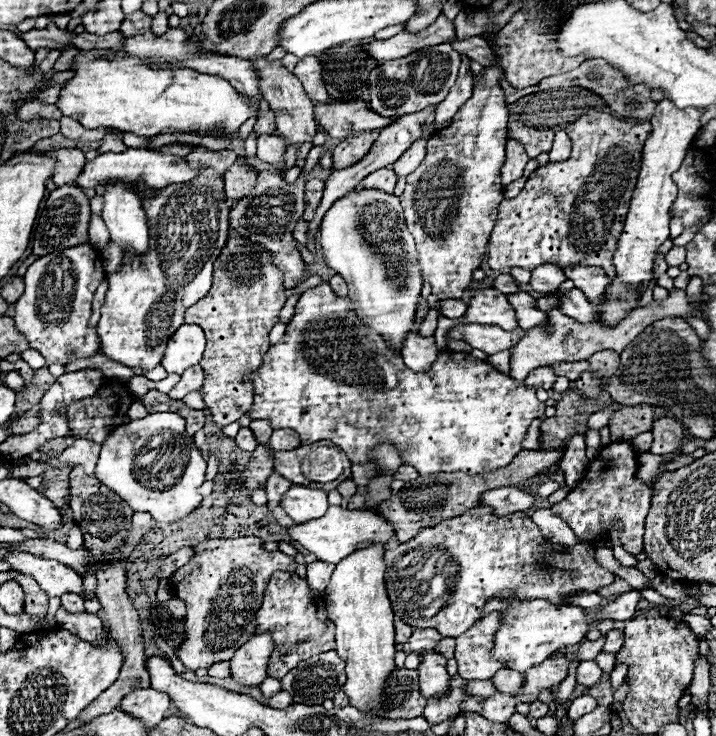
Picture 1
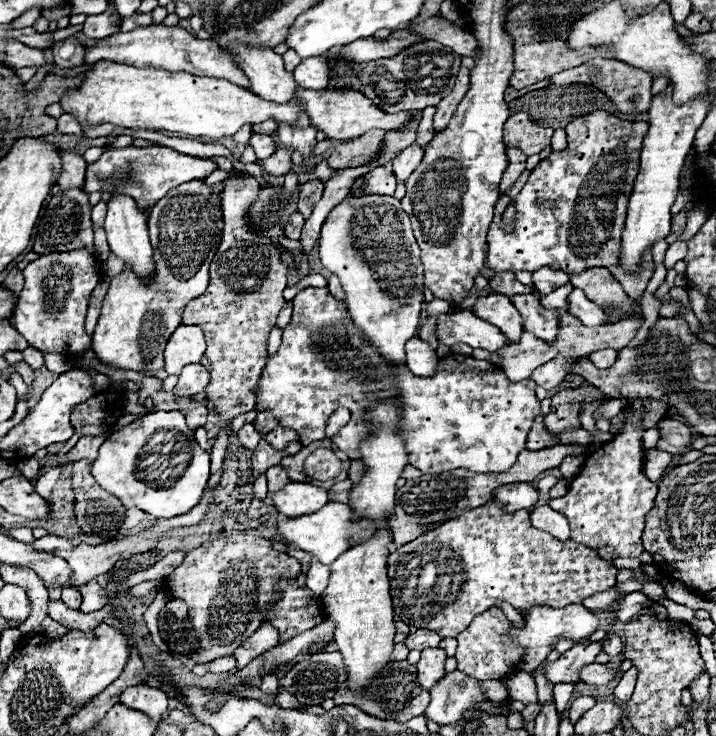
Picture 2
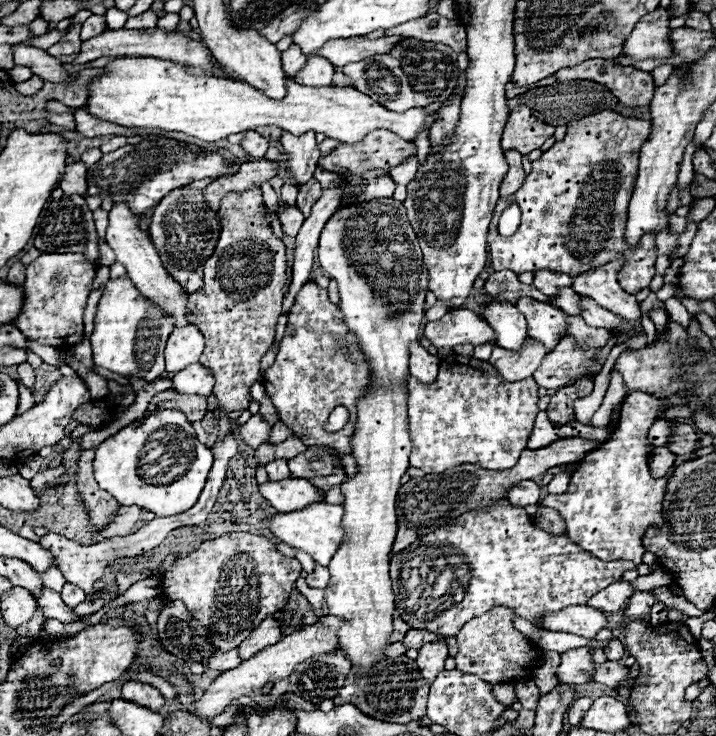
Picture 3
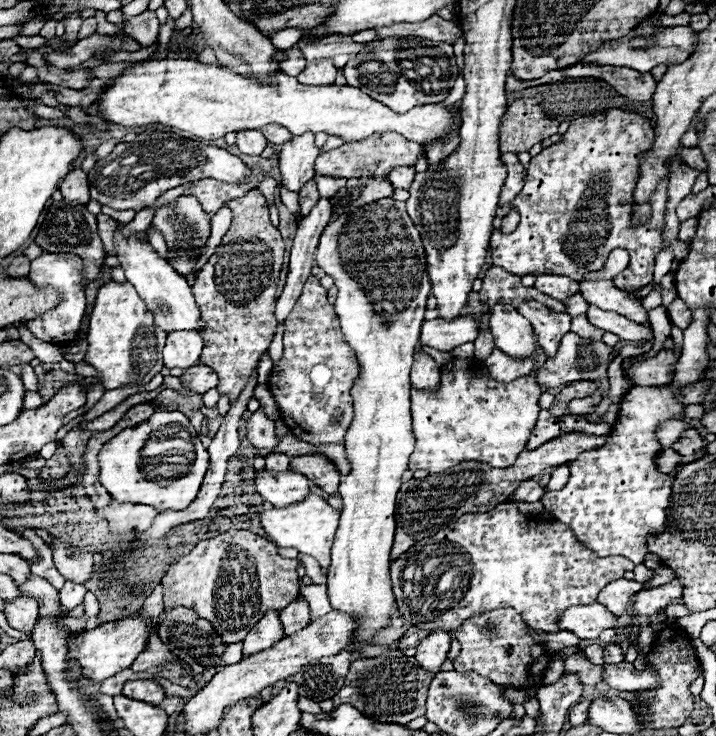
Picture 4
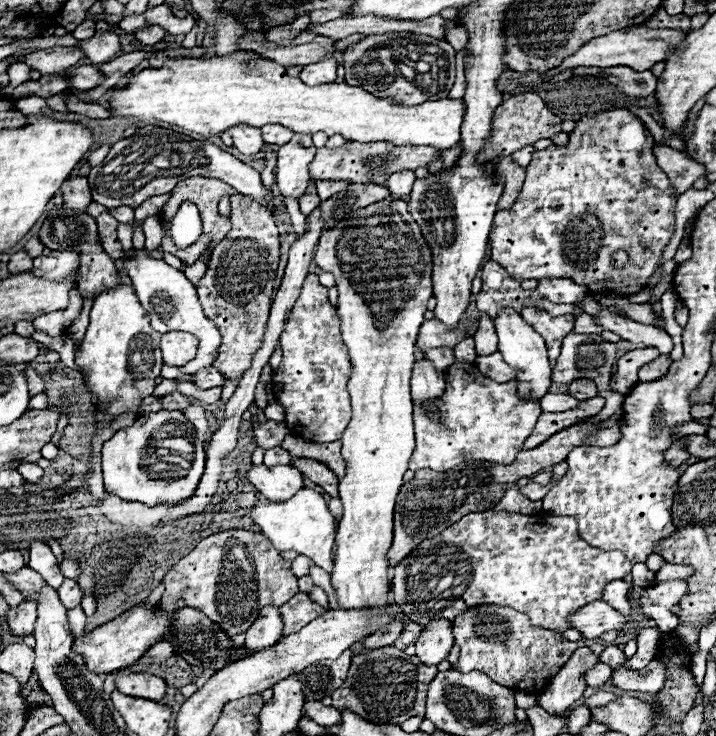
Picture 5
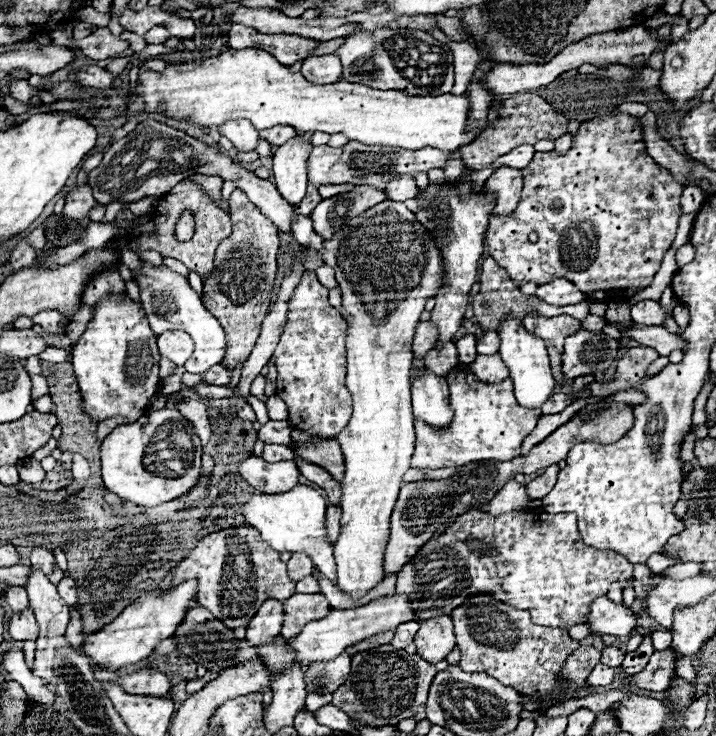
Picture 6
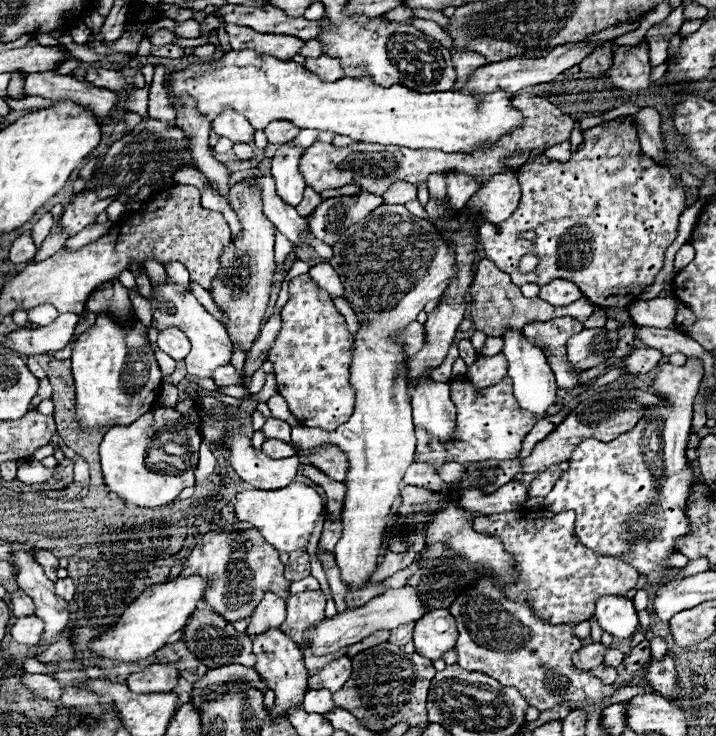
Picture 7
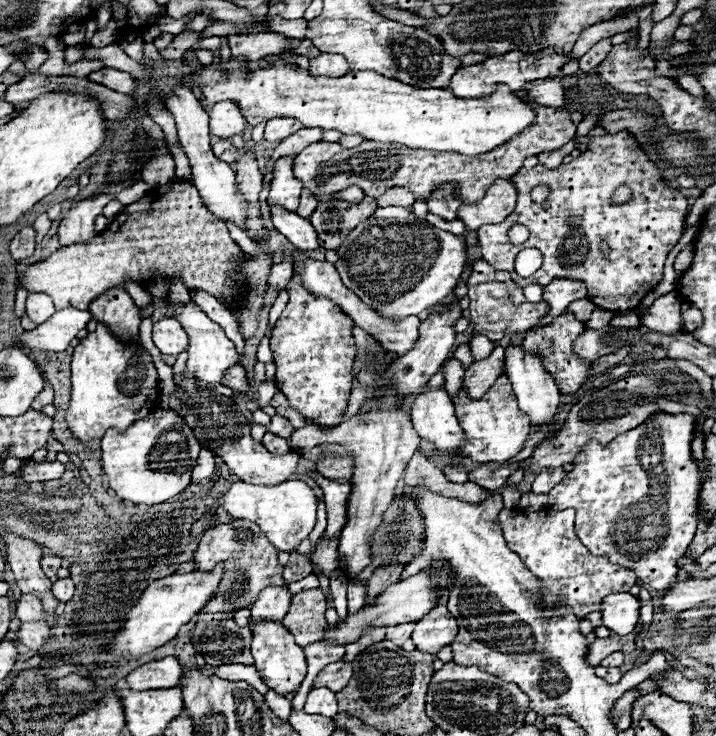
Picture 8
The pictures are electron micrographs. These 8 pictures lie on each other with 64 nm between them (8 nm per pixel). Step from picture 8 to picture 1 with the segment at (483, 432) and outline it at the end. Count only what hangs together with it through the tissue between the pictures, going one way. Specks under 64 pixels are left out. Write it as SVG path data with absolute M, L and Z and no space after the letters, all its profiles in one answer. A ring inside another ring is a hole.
M328 282L308 288L300 296L286 334L278 344L268 348L262 366L250 376L250 382L254 402L248 414L252 420L270 420L274 430L292 428L306 446L330 440L348 454L352 464L372 462L372 448L388 442L396 446L402 462L414 466L418 474L484 474L508 466L522 450L530 422L542 418L546 408L536 398L536 390L524 388L522 382L512 380L466 352L446 348L426 372L406 368L402 356L378 332L362 324L350 300L336 296Z

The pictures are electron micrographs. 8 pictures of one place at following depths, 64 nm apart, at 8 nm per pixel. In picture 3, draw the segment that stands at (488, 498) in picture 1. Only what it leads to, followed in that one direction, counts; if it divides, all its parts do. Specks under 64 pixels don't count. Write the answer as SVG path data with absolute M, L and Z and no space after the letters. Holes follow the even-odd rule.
M524 480L524 482L518 482L514 488L510 488L504 496L512 506L520 506L520 508L526 508L530 504L538 504L540 500L540 486L532 480Z

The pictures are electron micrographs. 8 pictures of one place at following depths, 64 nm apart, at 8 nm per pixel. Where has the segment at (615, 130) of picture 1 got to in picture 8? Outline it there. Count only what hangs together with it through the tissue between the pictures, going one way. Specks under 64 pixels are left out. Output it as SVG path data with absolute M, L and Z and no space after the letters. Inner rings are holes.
M596 126L588 136L590 144L586 152L570 164L560 164L558 168L536 164L530 170L522 168L516 172L516 176L510 178L518 188L518 204L514 212L500 224L482 226L478 230L478 242L484 260L498 270L510 272L518 286L546 286L554 278L580 280L586 284L588 298L596 306L626 312L636 308L662 280L664 260L682 236L688 202L686 196L662 176L662 170L648 158L648 154L642 152L632 132L622 130L610 134ZM540 184L550 188L544 204L536 204L530 196L532 188ZM620 186L632 188L632 200L617 205L611 200ZM574 216L580 218L578 228L570 224L570 218ZM516 224L530 230L530 238L520 246L512 244L508 236L510 228ZM602 240L606 240L610 248L608 256L600 250ZM524 248L538 248L544 256L540 270L528 278L518 276L514 270L516 254Z

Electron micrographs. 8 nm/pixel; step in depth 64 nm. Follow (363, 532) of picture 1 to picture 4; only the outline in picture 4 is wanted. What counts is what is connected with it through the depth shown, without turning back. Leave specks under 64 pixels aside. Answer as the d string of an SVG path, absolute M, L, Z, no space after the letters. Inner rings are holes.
M310 494L300 504L294 504L288 508L270 508L260 512L262 526L276 546L296 548L302 554L310 554L320 562L322 568L330 566L330 550L338 530L338 518L340 518L340 512L334 510L324 498L316 494Z

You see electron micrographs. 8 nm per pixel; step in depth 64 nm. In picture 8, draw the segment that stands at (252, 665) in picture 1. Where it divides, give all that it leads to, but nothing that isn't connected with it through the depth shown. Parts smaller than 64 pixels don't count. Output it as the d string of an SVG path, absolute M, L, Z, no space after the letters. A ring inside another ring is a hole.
M268 586L260 592L258 600L252 606L252 616L250 616L250 630L254 630L254 626L258 622L282 622L286 612L288 612L288 604L290 604L290 590L288 586Z

